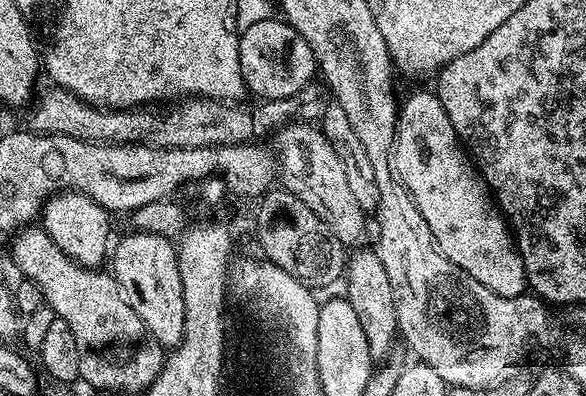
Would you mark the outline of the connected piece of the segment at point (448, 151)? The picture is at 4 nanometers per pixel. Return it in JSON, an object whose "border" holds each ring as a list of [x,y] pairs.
{"border":[[[431,90],[416,91],[408,100],[403,100],[396,121],[396,144],[392,146],[392,165],[394,174],[409,194],[412,195],[422,221],[430,227],[434,241],[440,246],[440,252],[458,269],[470,273],[474,281],[482,281],[486,289],[498,293],[498,297],[518,297],[525,294],[528,278],[522,265],[522,257],[516,250],[516,240],[500,210],[492,198],[487,183],[480,178],[478,167],[470,158],[465,146],[456,135],[442,101]]]}

